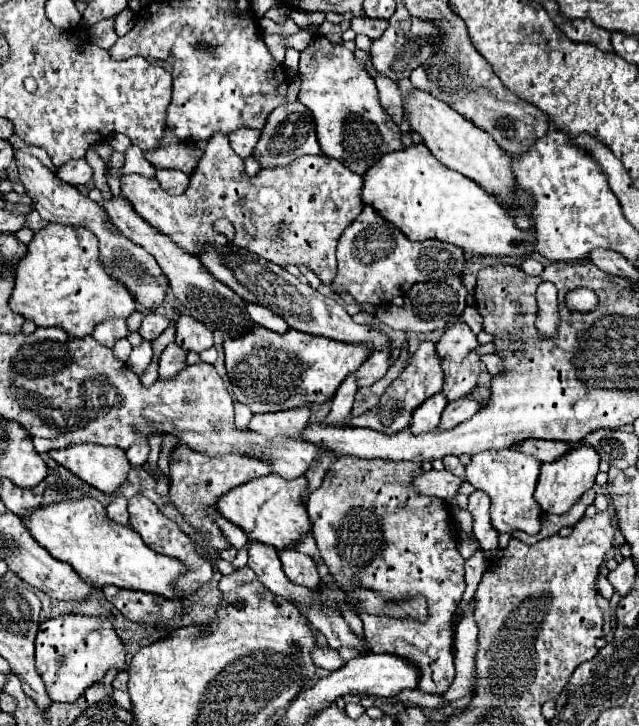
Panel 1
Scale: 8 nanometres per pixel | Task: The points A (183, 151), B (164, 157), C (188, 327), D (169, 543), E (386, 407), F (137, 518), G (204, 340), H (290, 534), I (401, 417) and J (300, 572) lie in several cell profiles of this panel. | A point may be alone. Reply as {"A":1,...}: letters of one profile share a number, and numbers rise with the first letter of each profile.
{"A":1,"B":1,"C":2,"D":3,"E":4,"F":3,"G":2,"H":5,"I":4,"J":6}

